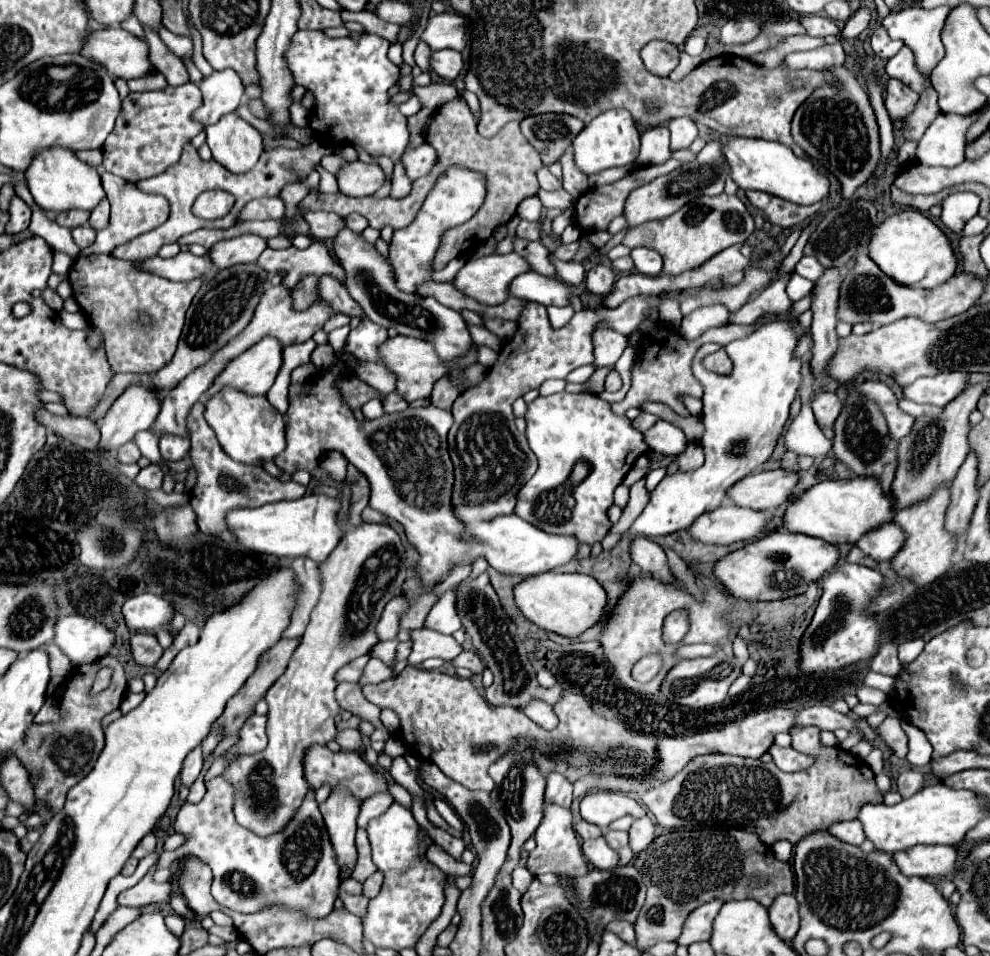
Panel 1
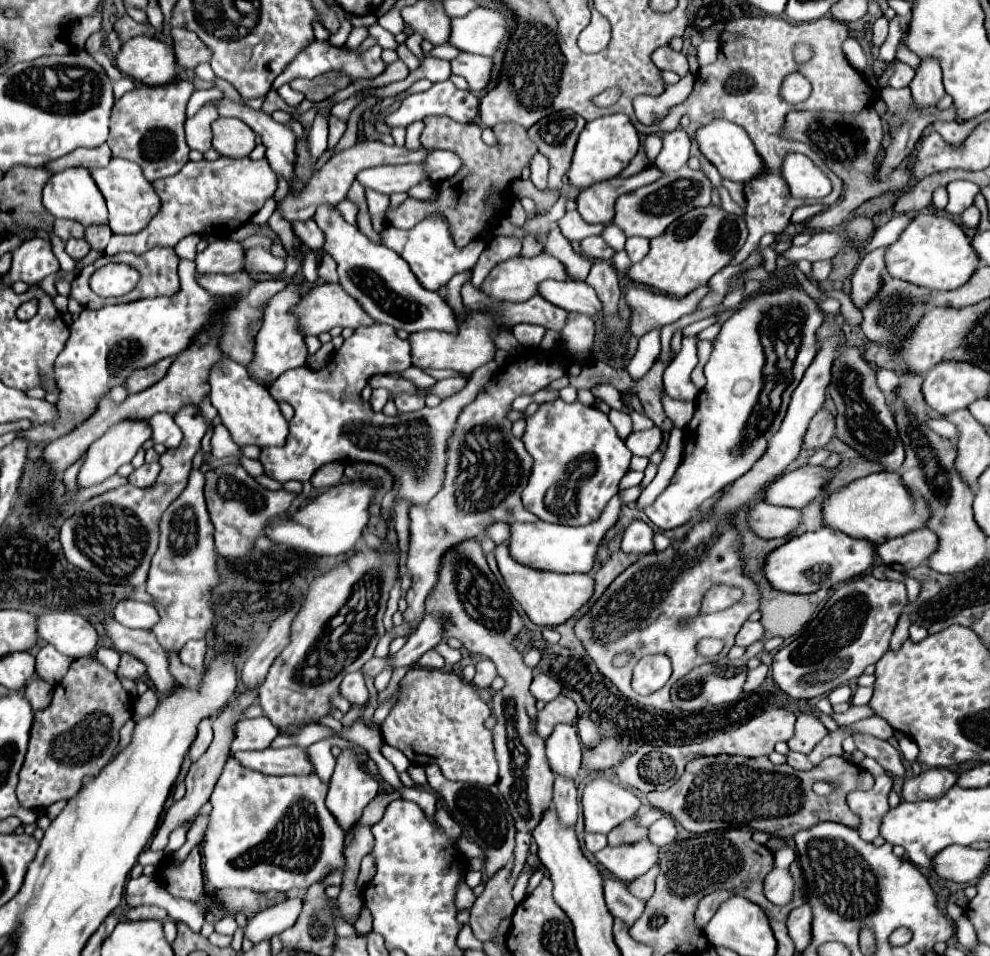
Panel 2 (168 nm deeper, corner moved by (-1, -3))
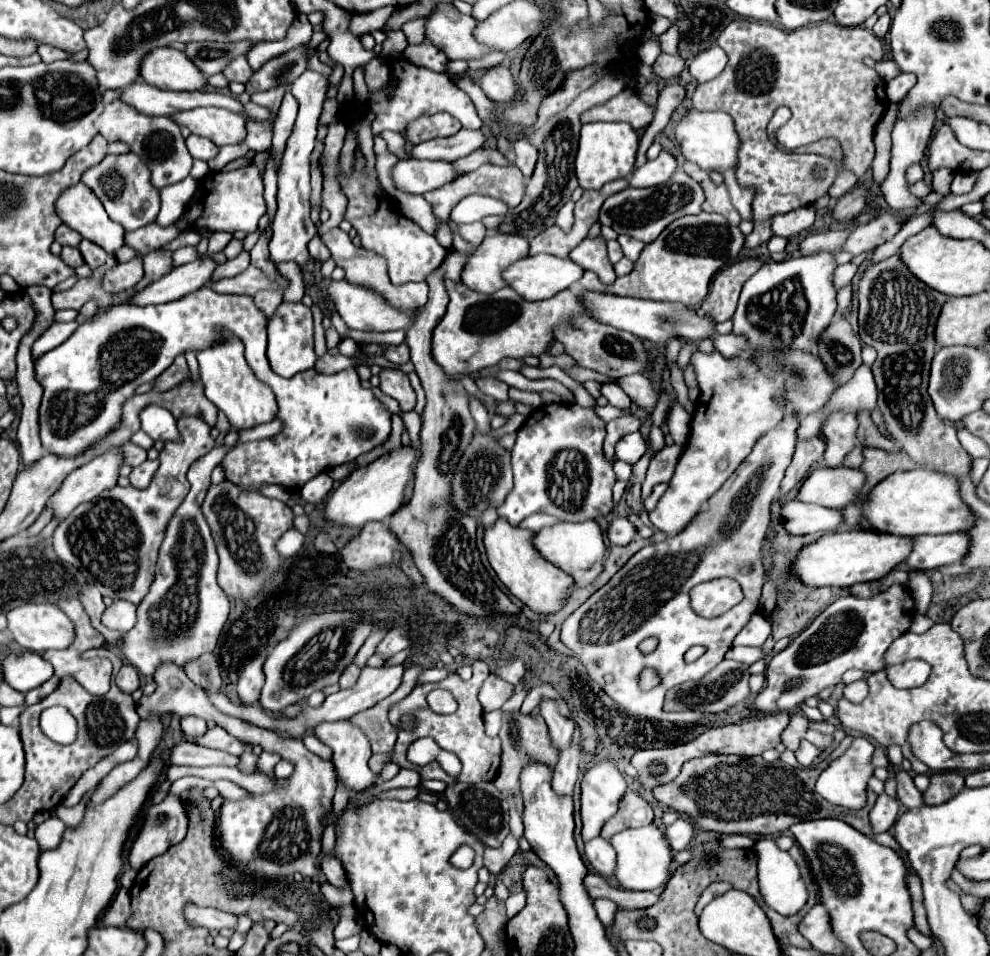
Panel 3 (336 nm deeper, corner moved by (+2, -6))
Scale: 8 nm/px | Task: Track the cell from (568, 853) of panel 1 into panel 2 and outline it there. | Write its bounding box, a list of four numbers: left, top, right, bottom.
[553,777,577,827]

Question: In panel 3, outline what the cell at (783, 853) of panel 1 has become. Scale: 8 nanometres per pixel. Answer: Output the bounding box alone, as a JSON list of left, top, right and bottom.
[756,842,808,916]

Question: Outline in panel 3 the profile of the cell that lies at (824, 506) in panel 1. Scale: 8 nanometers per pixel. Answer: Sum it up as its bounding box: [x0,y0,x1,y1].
[864,468,974,536]

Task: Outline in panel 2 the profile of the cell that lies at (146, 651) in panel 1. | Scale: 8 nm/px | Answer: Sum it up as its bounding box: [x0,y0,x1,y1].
[119,653,147,679]

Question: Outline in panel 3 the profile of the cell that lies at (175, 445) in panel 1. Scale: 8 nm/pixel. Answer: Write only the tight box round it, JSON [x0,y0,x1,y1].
[140,404,180,440]

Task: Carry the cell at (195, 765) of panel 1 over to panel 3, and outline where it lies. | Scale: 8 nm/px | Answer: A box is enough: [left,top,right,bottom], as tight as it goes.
[180,716,208,736]

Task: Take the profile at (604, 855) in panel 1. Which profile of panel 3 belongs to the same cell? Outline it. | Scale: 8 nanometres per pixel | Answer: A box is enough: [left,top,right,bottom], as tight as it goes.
[610,824,674,890]

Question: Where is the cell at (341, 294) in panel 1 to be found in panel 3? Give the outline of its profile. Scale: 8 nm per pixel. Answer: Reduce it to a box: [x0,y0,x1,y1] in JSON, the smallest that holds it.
[308,236,330,262]

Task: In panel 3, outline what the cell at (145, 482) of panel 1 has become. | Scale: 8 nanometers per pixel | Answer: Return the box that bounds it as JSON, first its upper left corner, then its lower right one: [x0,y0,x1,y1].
[130,460,158,488]

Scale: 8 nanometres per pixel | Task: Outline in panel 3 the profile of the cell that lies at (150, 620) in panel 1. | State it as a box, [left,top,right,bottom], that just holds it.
[102,600,136,632]

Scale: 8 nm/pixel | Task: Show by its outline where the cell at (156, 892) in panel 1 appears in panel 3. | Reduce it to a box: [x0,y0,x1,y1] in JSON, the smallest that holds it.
[184,906,238,930]

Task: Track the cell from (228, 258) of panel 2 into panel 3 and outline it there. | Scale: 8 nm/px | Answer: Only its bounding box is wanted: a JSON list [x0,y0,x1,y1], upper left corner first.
[128,258,216,306]

